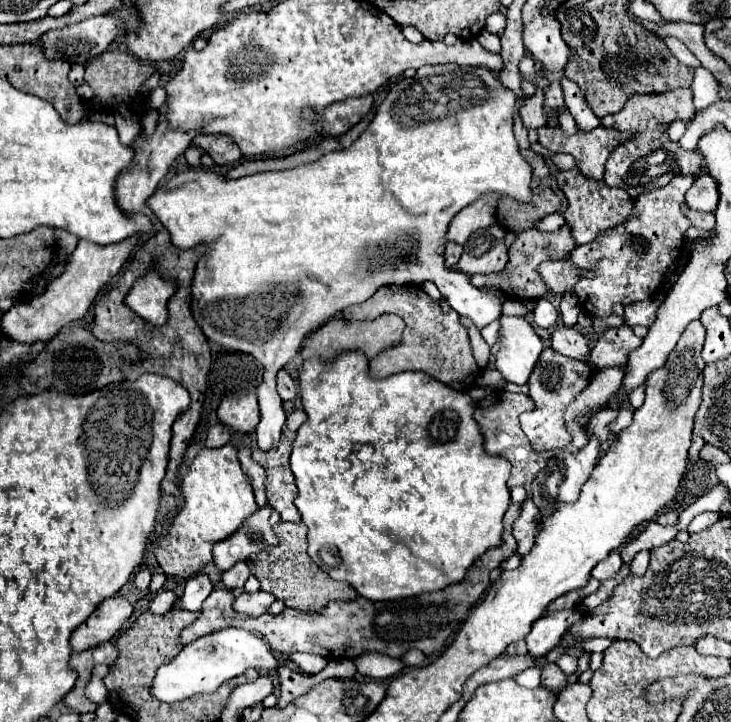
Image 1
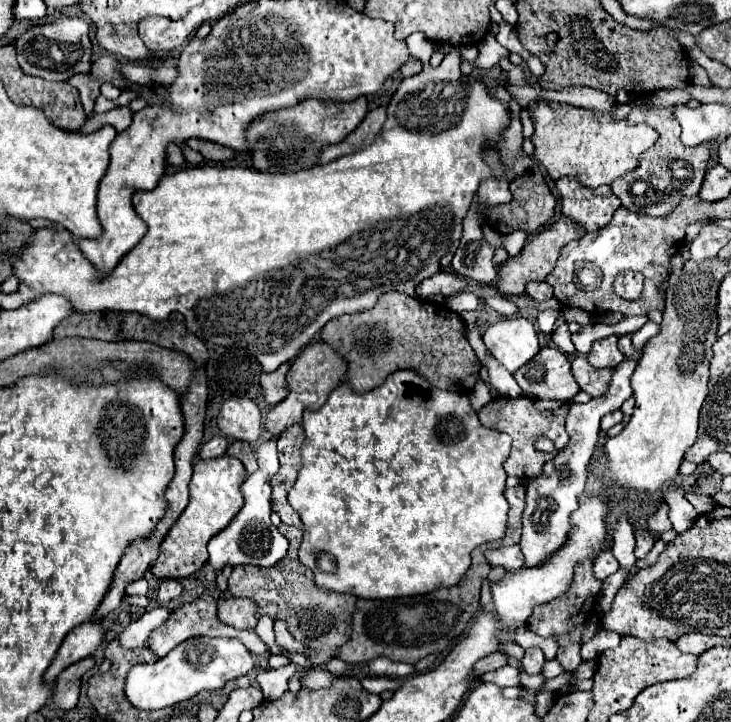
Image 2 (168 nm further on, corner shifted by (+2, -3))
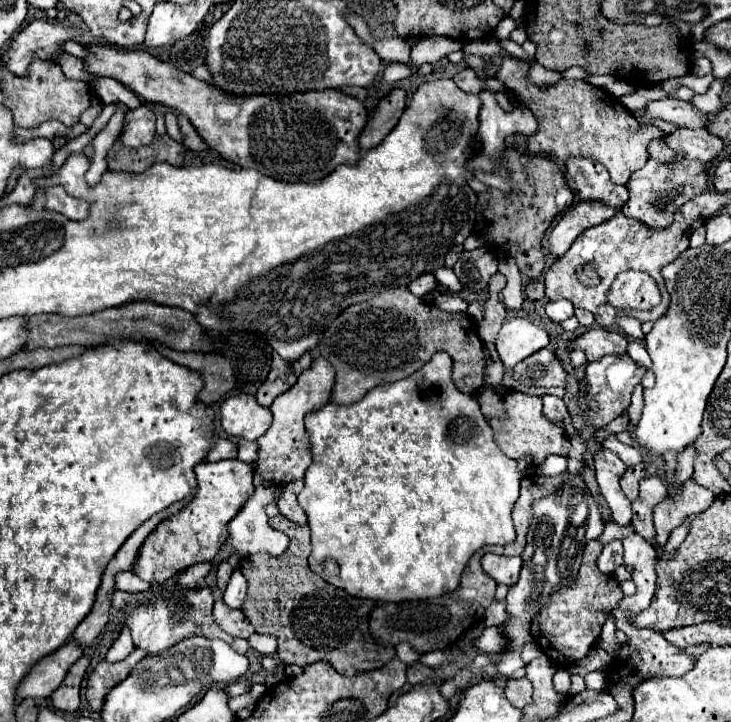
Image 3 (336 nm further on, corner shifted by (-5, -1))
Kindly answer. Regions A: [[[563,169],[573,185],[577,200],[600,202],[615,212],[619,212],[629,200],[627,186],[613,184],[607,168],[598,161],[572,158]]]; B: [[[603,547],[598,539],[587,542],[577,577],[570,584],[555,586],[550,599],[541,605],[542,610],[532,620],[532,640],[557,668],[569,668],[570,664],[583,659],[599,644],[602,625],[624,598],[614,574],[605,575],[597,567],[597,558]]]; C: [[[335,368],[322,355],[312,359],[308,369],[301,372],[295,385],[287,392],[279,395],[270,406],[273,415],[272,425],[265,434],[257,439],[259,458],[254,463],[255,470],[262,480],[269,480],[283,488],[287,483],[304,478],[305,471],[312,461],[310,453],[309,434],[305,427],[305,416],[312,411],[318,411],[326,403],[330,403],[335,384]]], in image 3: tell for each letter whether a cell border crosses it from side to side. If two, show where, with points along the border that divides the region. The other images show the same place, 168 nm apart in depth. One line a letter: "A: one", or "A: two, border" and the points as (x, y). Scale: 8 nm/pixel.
A: one
B: one
C: one

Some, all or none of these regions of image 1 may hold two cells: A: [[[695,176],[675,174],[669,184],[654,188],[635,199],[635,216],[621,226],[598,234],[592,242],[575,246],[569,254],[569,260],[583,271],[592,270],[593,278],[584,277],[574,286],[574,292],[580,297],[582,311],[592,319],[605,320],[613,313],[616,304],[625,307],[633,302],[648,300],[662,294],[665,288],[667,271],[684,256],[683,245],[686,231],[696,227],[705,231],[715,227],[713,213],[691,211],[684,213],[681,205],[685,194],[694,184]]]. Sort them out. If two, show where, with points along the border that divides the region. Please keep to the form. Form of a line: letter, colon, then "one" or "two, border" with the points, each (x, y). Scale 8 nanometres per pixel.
A: one

